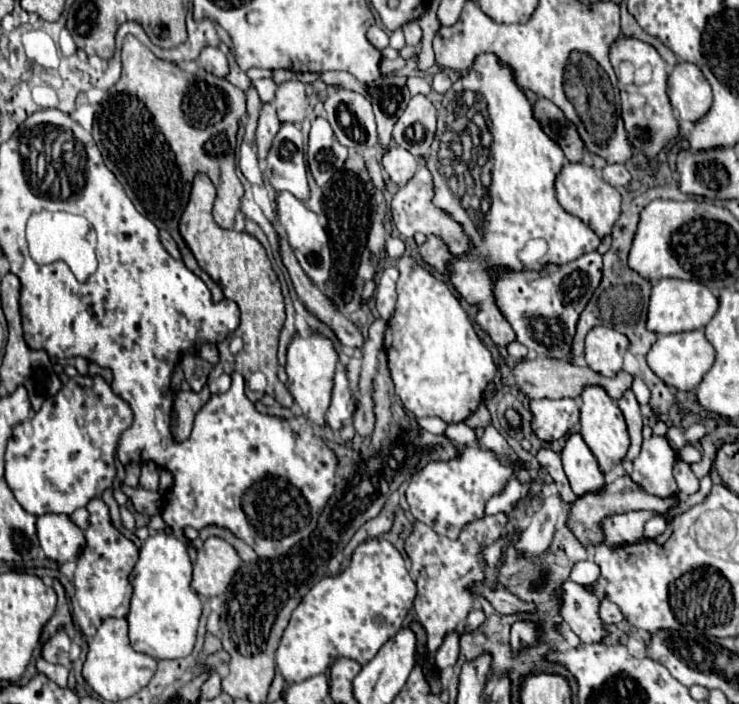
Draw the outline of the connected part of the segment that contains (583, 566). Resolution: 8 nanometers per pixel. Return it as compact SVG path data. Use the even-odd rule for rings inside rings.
M587 559L587 561L577 563L577 567L573 567L569 579L587 587L587 585L593 585L599 579L599 575L601 575L599 565L593 559Z

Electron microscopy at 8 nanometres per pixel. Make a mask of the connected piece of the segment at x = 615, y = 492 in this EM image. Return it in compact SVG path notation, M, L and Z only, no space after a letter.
M621 475L617 479L613 479L609 483L609 479L605 481L605 485L597 491L597 493L585 493L579 495L573 503L569 503L569 519L567 519L567 527L569 531L575 535L575 539L583 545L583 547L595 547L599 543L605 543L605 531L603 531L603 521L607 517L613 515L623 515L623 513L631 513L631 511L653 511L657 515L665 515L667 511L671 511L673 507L679 505L679 495L671 495L671 497L657 497L647 493L643 487L639 487L629 475Z

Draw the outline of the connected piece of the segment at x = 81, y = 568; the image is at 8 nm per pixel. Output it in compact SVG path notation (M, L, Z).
M93 499L93 503L89 503L87 509L91 513L91 523L89 529L85 531L87 545L77 561L77 571L73 579L75 595L71 599L71 607L73 607L73 617L79 623L79 631L83 633L85 639L91 639L105 617L127 617L133 593L129 577L137 563L139 553L133 541L125 539L111 525L107 505L101 499Z

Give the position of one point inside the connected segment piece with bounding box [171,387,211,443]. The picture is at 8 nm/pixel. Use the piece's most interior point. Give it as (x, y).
(187, 403)

